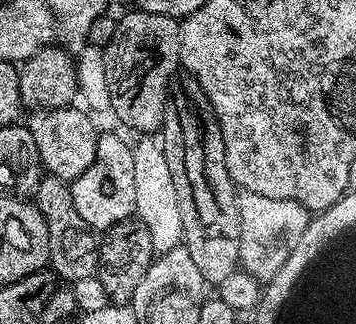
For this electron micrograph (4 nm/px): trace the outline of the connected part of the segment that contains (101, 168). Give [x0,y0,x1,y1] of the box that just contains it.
[69,133,135,232]

